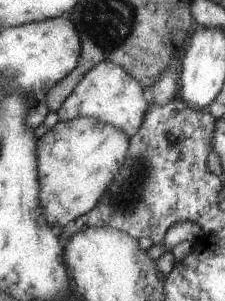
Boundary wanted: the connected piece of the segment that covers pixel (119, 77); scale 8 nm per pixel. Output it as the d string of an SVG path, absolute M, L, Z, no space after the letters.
M103 60L89 70L82 81L76 85L74 92L56 111L60 121L73 118L92 117L110 123L123 130L129 138L135 136L141 128L150 104L144 99L144 86L133 75L129 75L124 67Z

